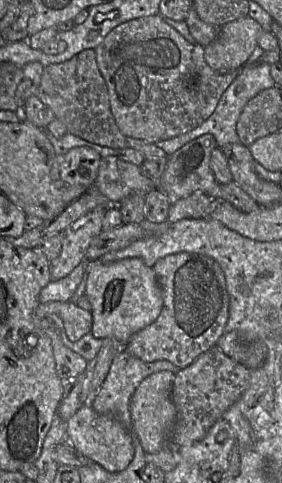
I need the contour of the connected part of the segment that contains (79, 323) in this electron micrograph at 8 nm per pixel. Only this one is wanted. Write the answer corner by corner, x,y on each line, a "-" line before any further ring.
40,302
34,313
38,319
57,315
62,320
67,338
73,342
91,332
92,314
72,302

